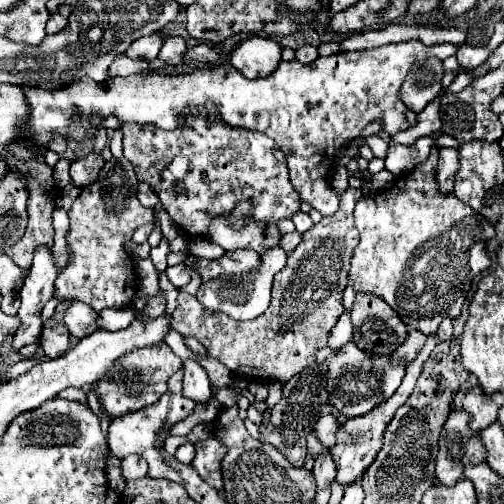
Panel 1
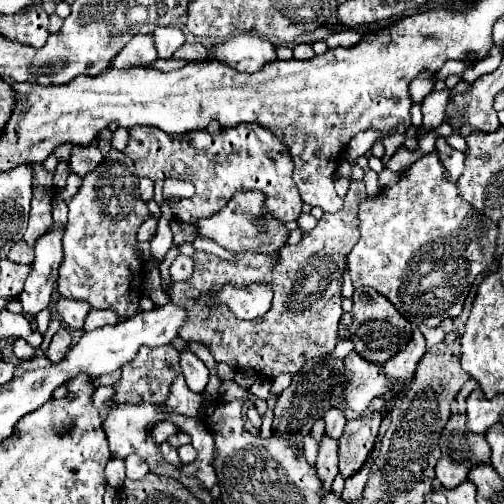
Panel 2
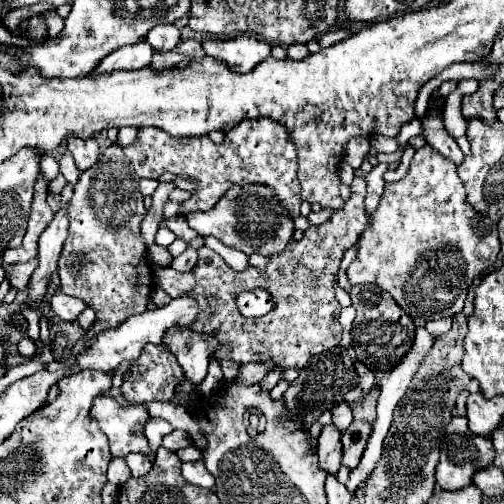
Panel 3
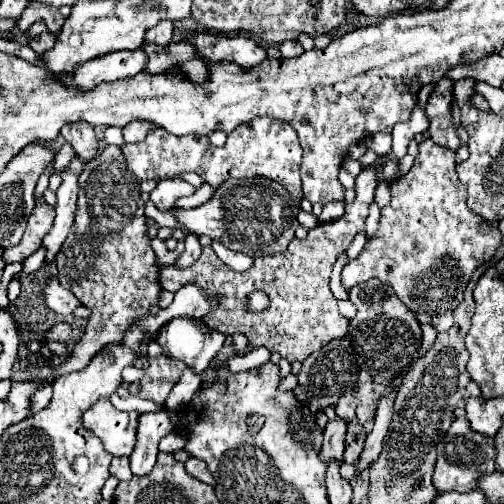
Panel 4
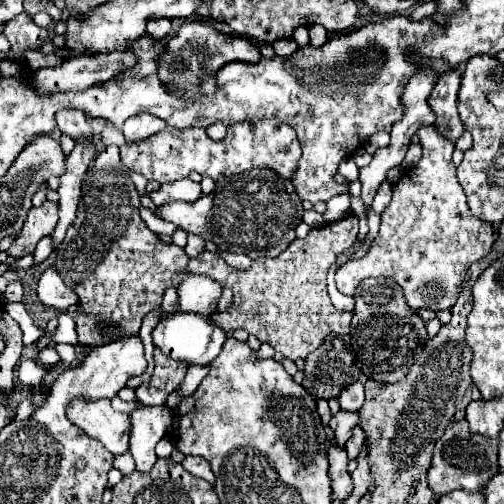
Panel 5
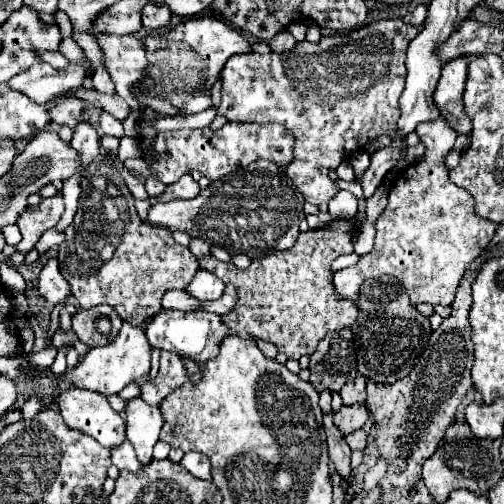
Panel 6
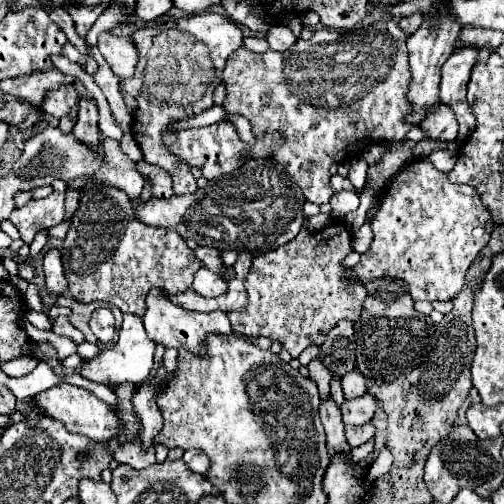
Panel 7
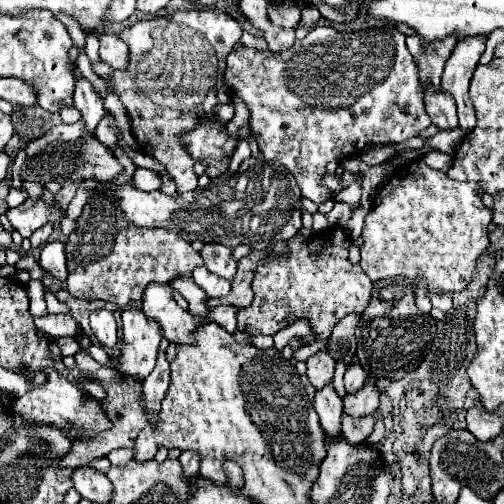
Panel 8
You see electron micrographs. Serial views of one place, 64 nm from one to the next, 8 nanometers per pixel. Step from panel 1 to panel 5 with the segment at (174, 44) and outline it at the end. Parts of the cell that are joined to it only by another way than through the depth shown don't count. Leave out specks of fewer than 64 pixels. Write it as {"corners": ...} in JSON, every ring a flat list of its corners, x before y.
{"corners":[[152,18,152,20,148,20,148,24,146,24,146,32,148,32,152,38,160,40,160,38,164,38,164,36,170,32,170,20,168,20,168,18]]}

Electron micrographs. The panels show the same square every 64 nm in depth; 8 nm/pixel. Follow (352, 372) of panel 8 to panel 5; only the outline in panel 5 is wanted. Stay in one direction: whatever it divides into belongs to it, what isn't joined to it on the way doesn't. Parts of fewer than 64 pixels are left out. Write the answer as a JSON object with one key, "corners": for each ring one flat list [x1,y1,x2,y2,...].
{"corners":[[354,382,352,386,344,388,344,392,340,392,340,396,338,396,338,402,340,402,342,410,348,410,348,412,360,410,362,404,364,404,364,386,362,386,362,382]]}

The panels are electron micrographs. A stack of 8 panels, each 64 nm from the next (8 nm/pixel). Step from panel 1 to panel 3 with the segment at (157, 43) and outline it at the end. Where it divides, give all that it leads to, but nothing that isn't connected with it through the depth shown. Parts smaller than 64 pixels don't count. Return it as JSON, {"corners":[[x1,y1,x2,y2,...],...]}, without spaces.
{"corners":[[142,40,134,46,124,46,112,54,108,54,96,66,96,72,90,72,88,76,112,74,112,72,122,72,122,70,140,70,140,68,150,66,150,60,152,60,152,46]]}

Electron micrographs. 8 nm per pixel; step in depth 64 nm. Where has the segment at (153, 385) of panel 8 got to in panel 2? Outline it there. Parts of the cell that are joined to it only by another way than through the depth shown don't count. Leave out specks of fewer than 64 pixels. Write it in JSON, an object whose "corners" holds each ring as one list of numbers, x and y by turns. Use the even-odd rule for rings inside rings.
{"corners":[[164,420,164,422,158,422,158,424,156,424,156,444,160,446,170,434,178,431,181,431,179,427,170,424,170,422,166,422,166,420],[136,454,129,455,124,462,126,462,126,476,132,478,132,480,140,480,150,472,148,464,139,460,139,456,136,456]]}

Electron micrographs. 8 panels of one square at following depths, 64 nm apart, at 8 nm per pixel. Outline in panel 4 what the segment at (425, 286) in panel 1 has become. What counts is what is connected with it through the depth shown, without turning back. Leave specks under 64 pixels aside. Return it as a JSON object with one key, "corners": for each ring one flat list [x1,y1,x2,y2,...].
{"corners":[[426,132,424,140,420,142,420,152,414,160,414,166,406,176,390,184,390,192,392,200,386,208,382,208,378,232,360,252,360,256,356,260,350,260,342,270,344,290,350,292,350,288,354,288,356,284,378,278,390,282,396,290,396,296,412,312,426,312,430,316,452,312,462,302,462,292,470,280,472,270,478,264,490,260,500,246,500,230,466,206,466,188,458,182,454,152,440,148,440,144,436,144]]}

